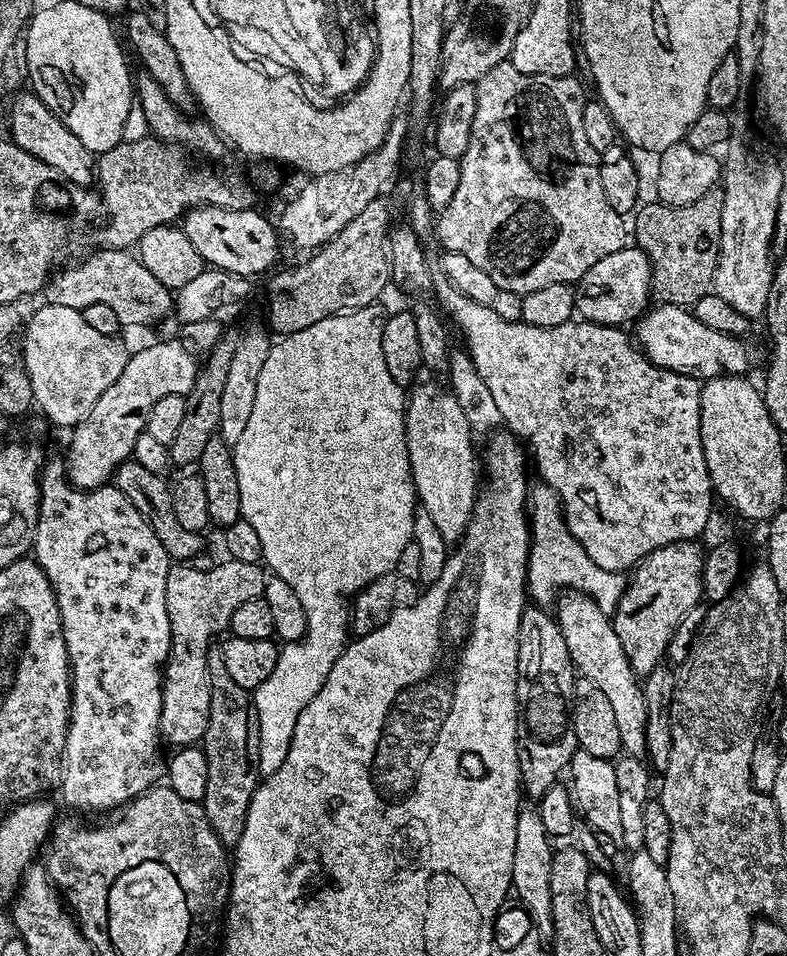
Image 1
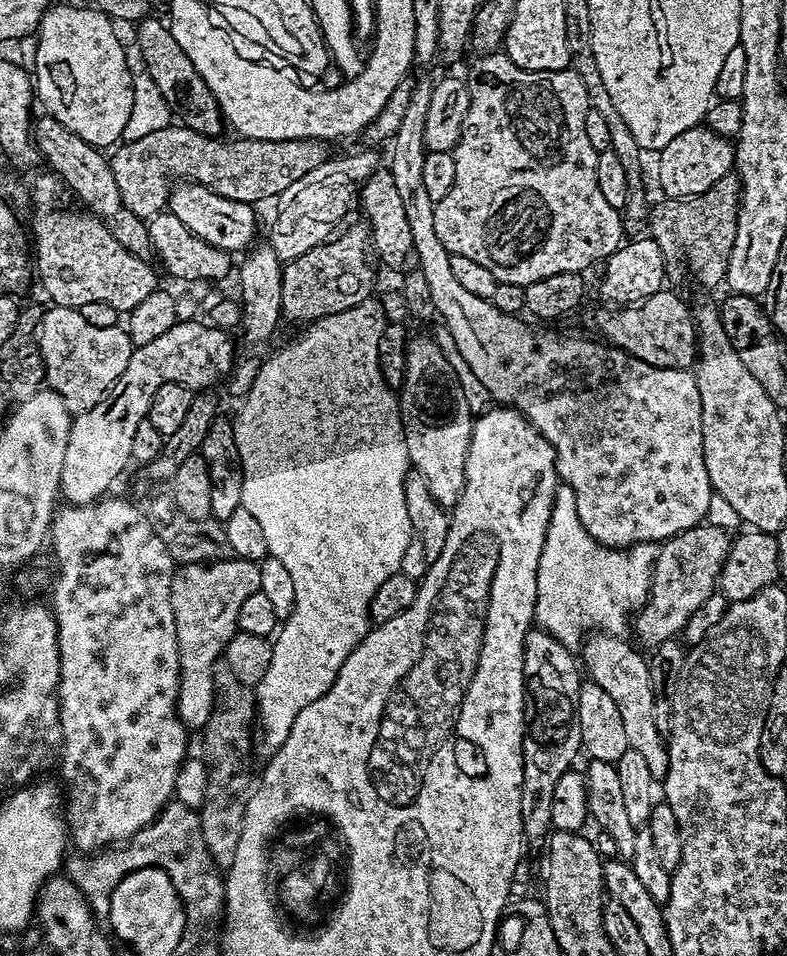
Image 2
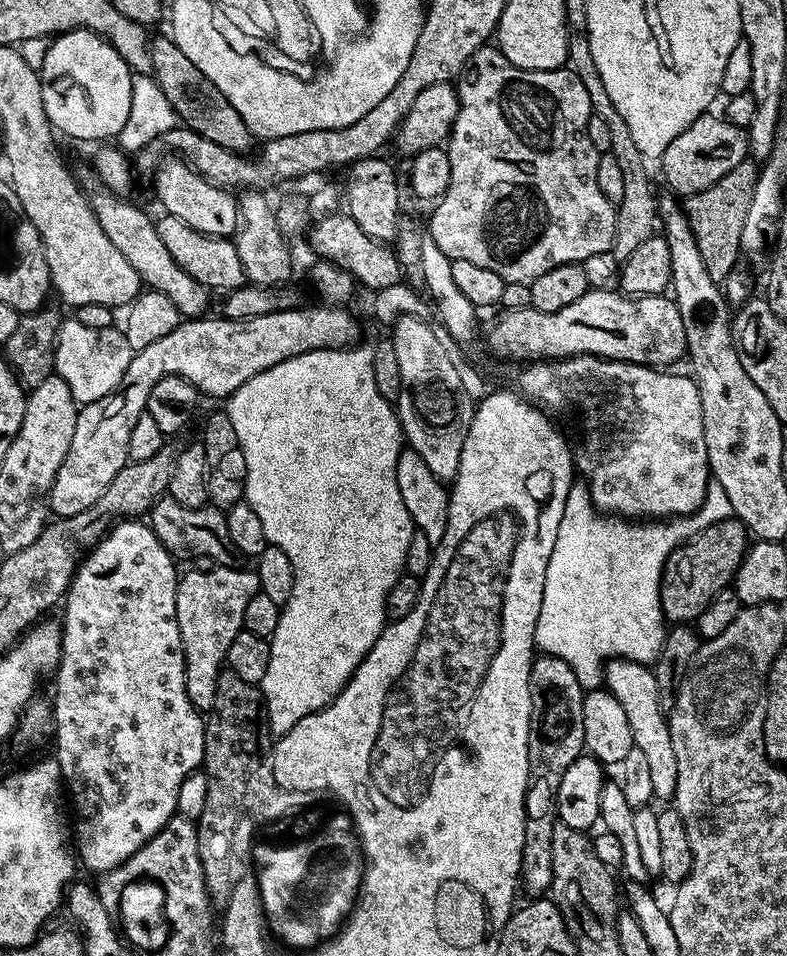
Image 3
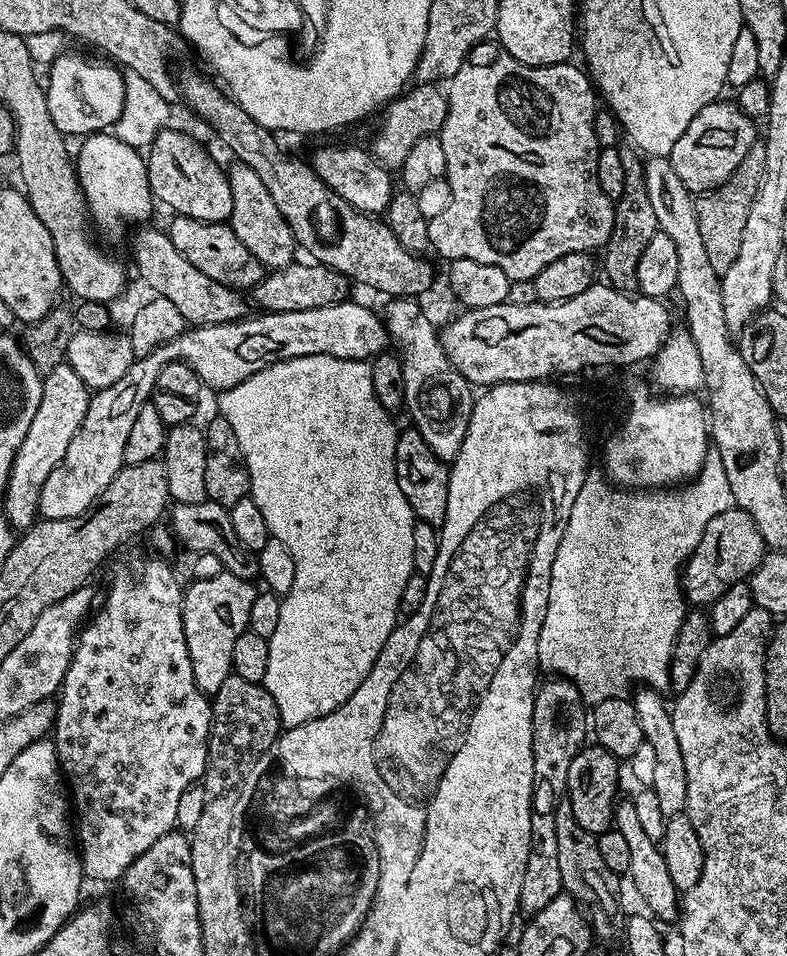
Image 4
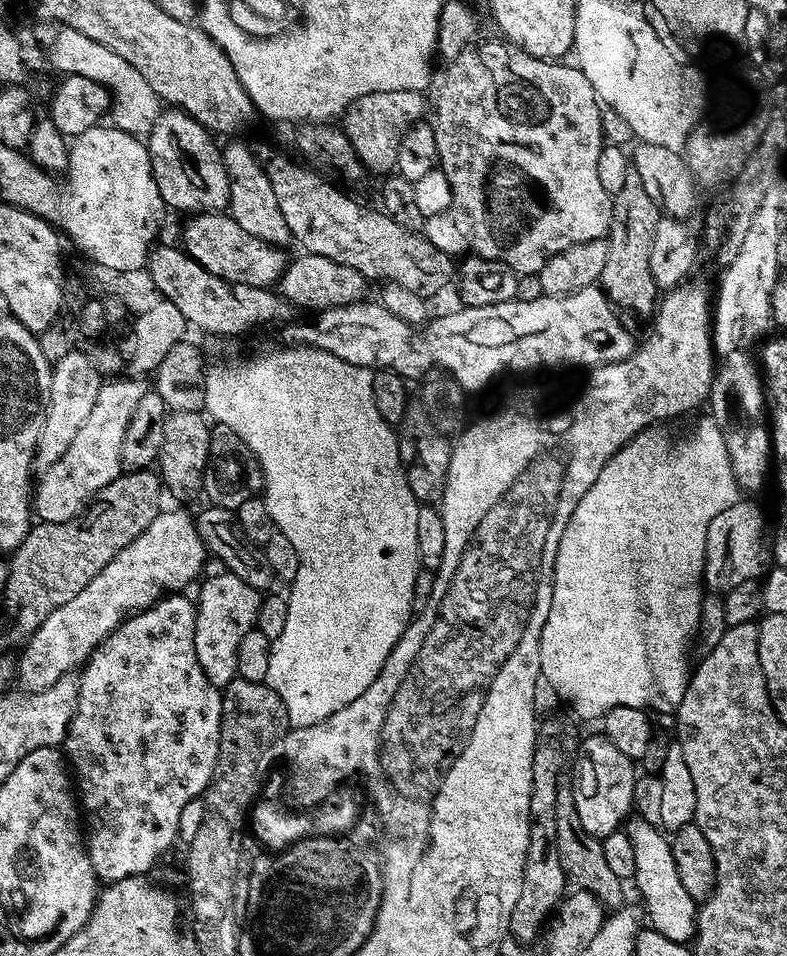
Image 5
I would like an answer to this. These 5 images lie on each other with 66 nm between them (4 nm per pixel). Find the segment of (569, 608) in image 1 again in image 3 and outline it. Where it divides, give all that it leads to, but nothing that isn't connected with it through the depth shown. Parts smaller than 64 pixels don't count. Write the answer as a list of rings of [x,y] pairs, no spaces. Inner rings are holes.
[[[613,658],[604,666],[603,687],[612,692],[618,702],[622,702],[622,710],[626,710],[626,718],[630,718],[630,731],[634,733],[635,748],[645,751],[645,759],[650,765],[653,797],[661,796],[664,802],[671,801],[678,786],[678,757],[674,754],[666,709],[660,704],[655,671],[647,664]]]

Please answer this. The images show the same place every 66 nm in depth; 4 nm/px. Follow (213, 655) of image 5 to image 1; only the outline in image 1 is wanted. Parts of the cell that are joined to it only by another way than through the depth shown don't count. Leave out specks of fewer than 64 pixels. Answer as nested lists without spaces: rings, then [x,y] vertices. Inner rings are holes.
[[[224,558],[221,564],[216,564],[213,568],[191,568],[193,565],[188,562],[176,562],[169,567],[166,574],[166,614],[170,614],[170,634],[172,635],[172,645],[170,646],[170,654],[168,662],[164,666],[164,689],[162,690],[162,714],[160,715],[160,735],[165,741],[168,740],[173,746],[196,746],[203,741],[206,734],[206,726],[210,718],[210,670],[208,669],[208,652],[214,646],[215,638],[219,632],[227,633],[229,631],[228,623],[230,618],[234,618],[234,610],[238,610],[238,606],[242,606],[242,602],[250,602],[258,600],[264,594],[264,581],[266,572],[260,564],[251,564],[250,562],[238,562],[231,558]]]

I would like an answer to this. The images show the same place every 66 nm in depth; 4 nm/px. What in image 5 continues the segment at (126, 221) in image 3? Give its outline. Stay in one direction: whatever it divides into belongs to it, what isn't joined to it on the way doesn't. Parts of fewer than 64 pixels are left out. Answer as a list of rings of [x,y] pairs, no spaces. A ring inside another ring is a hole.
[[[153,247],[146,269],[163,299],[168,300],[182,313],[187,323],[216,336],[238,336],[260,326],[291,323],[296,310],[279,291],[245,284],[231,284],[218,274],[210,274],[194,258],[190,258],[183,247]]]

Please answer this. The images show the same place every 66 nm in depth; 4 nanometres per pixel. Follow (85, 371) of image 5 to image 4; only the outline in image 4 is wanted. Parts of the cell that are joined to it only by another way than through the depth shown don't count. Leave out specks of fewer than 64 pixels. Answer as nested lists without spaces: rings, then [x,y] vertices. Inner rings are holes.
[[[68,363],[54,366],[44,376],[42,386],[42,402],[38,402],[38,414],[34,414],[34,422],[30,422],[30,430],[26,430],[26,438],[22,438],[22,446],[18,446],[18,454],[12,463],[12,473],[8,479],[8,489],[2,497],[2,510],[12,523],[13,529],[27,530],[36,523],[40,516],[40,499],[42,486],[46,486],[46,478],[50,478],[50,470],[62,462],[66,450],[70,447],[70,438],[78,434],[82,422],[88,413],[90,390],[74,374]]]

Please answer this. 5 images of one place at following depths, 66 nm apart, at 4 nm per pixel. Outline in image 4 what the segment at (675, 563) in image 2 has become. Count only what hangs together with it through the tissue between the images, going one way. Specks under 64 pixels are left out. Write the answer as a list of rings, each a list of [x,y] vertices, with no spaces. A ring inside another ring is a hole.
[[[734,506],[718,514],[718,518],[710,518],[710,526],[706,526],[702,542],[698,542],[684,566],[682,587],[685,601],[692,606],[711,606],[732,584],[751,577],[752,571],[762,562],[765,551],[762,534],[746,510]]]

